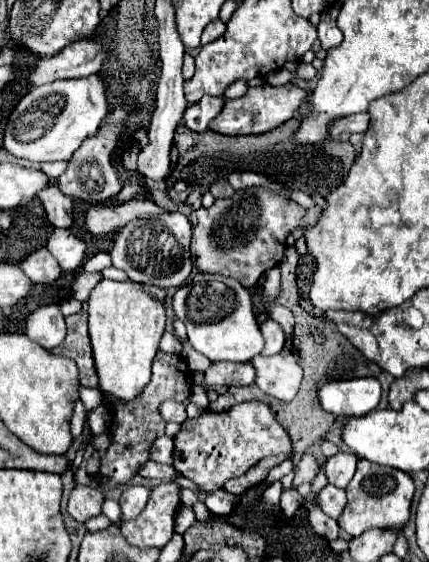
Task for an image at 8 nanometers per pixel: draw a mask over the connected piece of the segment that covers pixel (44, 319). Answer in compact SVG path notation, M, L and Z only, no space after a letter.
M44 305L28 315L26 335L52 351L66 337L66 323L60 311L60 305Z

